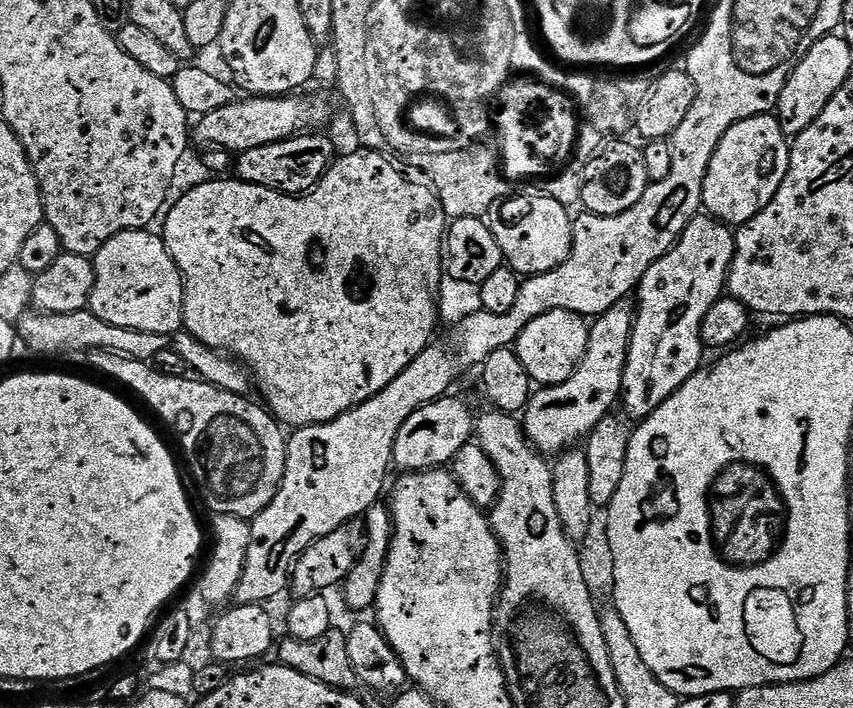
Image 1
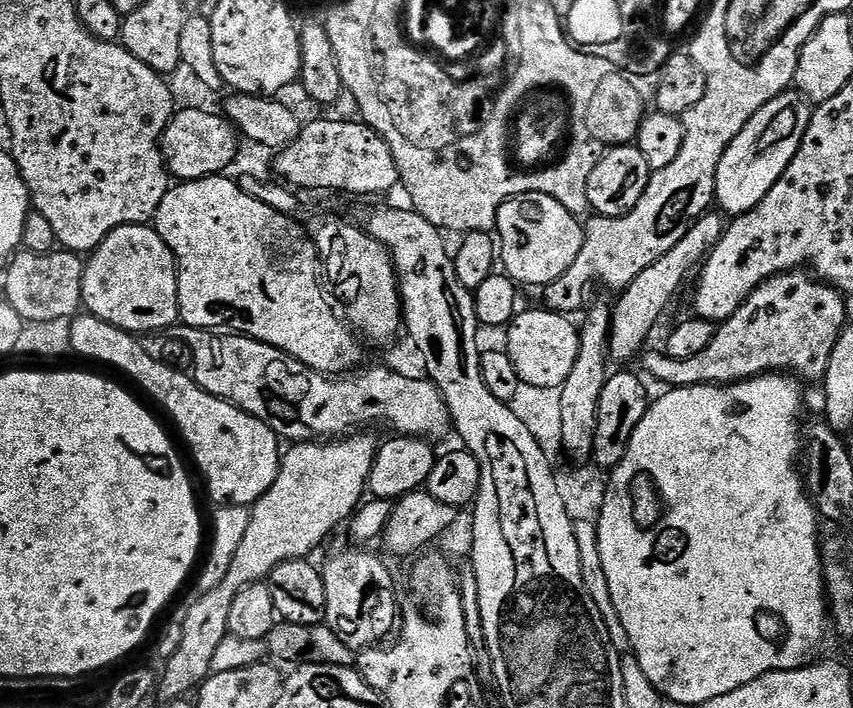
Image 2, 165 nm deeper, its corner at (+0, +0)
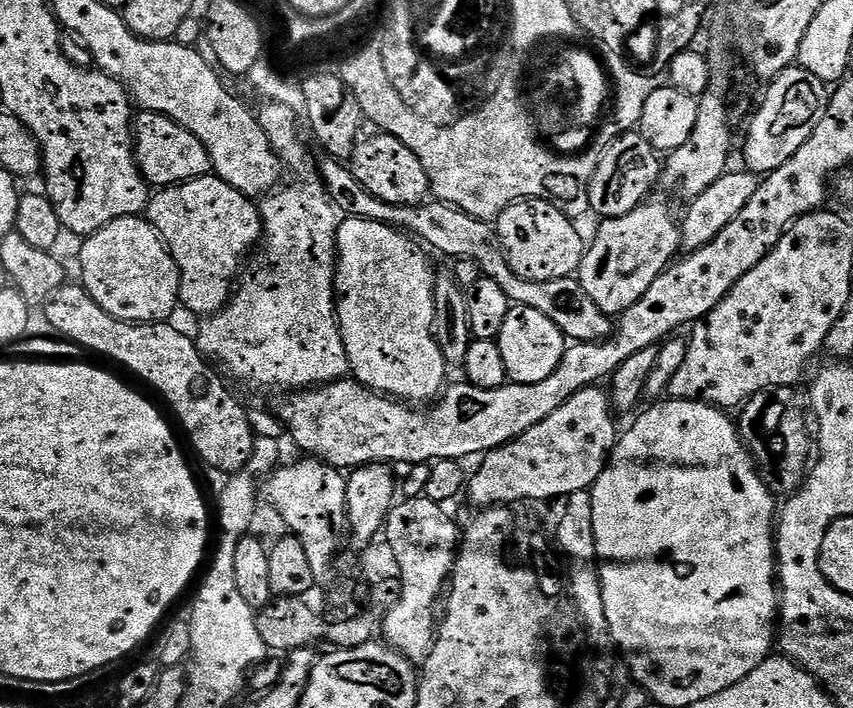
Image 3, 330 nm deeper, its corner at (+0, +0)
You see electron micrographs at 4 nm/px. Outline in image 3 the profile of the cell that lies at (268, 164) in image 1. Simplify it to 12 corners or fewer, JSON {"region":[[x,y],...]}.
{"region":[[398,138],[361,139],[354,178],[382,202],[422,205],[422,162]]}

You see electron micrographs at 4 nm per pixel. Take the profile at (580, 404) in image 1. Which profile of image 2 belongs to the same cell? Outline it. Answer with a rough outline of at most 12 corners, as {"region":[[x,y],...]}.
{"region":[[705,214],[619,293],[608,354],[645,351],[660,315],[724,235]]}

